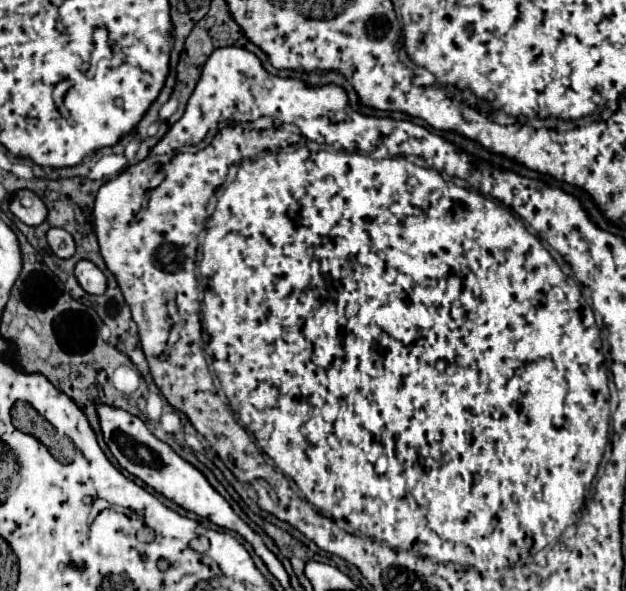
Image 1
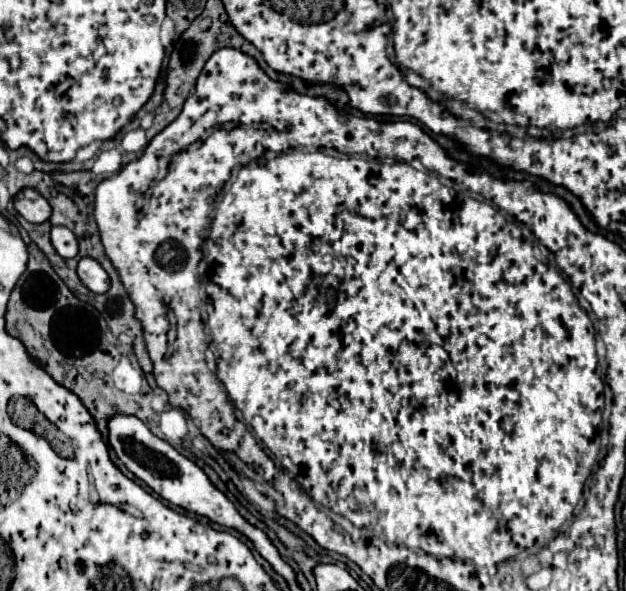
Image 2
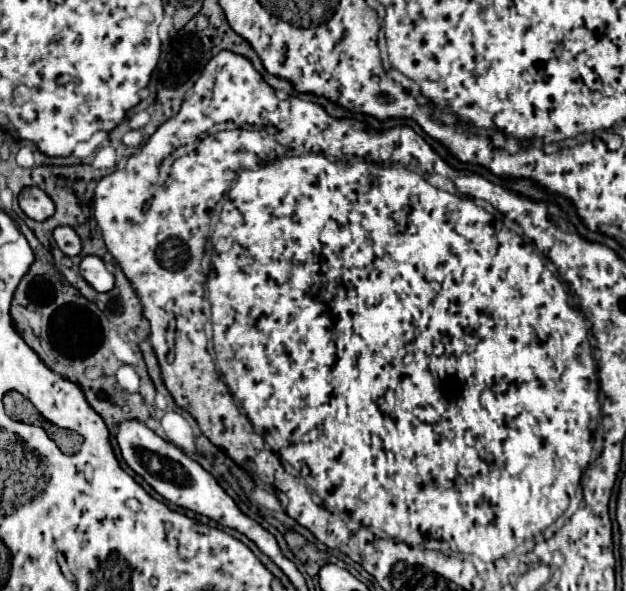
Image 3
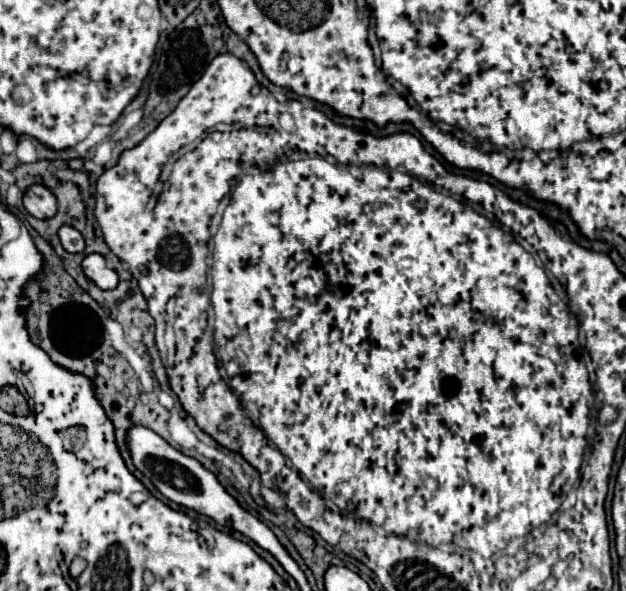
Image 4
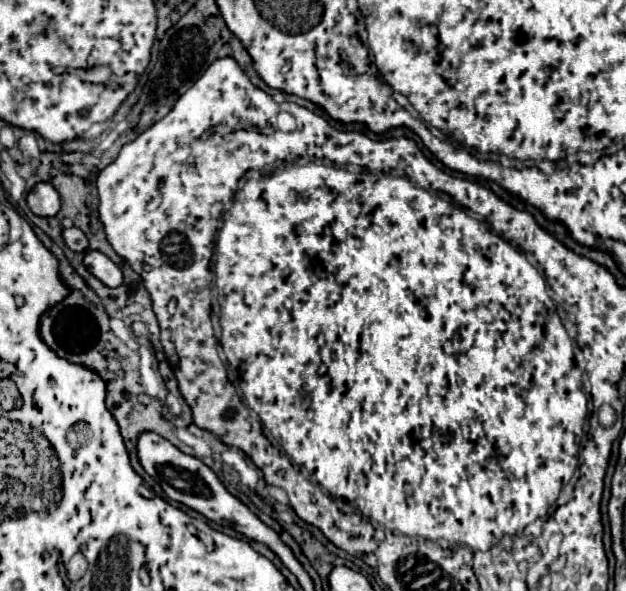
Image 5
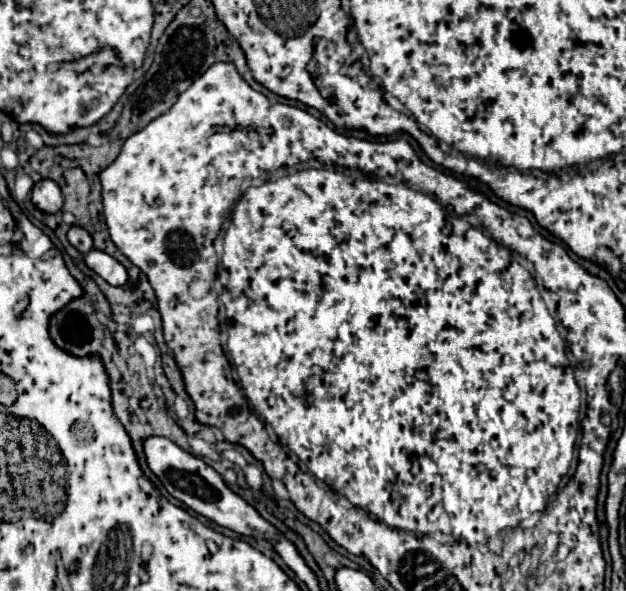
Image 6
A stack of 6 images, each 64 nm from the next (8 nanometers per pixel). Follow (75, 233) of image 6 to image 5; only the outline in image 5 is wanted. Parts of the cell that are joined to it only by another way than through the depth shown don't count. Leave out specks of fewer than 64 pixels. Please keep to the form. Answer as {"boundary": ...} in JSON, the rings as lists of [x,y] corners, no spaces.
{"boundary":[[[72,226],[72,228],[64,228],[62,238],[64,238],[66,246],[68,246],[72,252],[86,252],[86,248],[88,248],[88,240],[86,240],[84,232],[78,230],[76,226]]]}

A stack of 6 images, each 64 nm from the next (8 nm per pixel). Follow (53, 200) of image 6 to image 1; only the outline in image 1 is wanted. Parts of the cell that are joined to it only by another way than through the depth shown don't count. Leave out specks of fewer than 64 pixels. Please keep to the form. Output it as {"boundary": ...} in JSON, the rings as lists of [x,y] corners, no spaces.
{"boundary":[[[34,196],[30,208],[24,208],[16,198],[12,198],[12,202],[10,202],[10,212],[12,212],[20,222],[24,222],[24,224],[28,224],[28,226],[38,226],[38,224],[42,224],[42,222],[46,220],[46,214],[48,214],[44,202],[42,202],[38,196]]]}

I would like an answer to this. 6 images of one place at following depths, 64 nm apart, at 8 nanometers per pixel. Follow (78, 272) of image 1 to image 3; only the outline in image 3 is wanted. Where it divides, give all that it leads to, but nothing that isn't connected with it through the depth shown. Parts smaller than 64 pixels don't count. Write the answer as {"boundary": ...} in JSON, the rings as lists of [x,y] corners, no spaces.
{"boundary":[[[86,256],[80,262],[80,274],[98,292],[108,292],[114,286],[114,276],[106,270],[98,256]]]}

